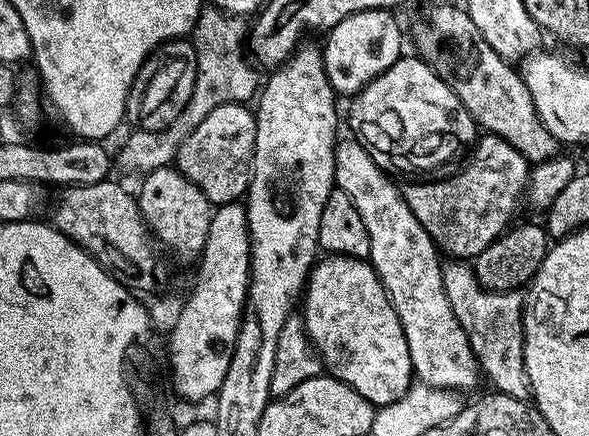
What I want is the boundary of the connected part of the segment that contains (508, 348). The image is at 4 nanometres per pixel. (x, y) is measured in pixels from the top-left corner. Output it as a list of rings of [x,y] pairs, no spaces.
[[[449,259],[442,264],[441,274],[443,275],[443,287],[447,291],[447,299],[451,303],[451,311],[455,311],[455,319],[459,319],[459,323],[463,327],[463,331],[467,335],[469,340],[469,346],[473,349],[473,354],[477,356],[477,363],[480,369],[480,372],[483,374],[484,380],[485,377],[490,381],[492,388],[499,393],[506,393],[512,397],[521,397],[523,393],[523,382],[525,381],[525,364],[521,356],[523,355],[523,339],[525,338],[521,333],[521,314],[525,311],[525,293],[519,289],[512,289],[511,291],[491,291],[490,289],[485,289],[473,276],[473,267],[472,264],[466,263],[461,259]]]

